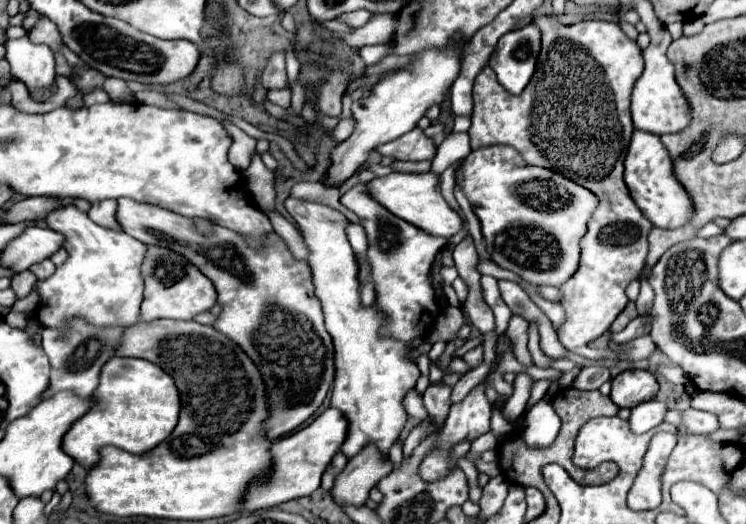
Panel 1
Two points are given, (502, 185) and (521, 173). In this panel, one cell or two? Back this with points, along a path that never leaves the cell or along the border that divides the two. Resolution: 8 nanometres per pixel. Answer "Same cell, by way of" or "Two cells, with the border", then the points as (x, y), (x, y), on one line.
Same cell, by way of (496, 182)

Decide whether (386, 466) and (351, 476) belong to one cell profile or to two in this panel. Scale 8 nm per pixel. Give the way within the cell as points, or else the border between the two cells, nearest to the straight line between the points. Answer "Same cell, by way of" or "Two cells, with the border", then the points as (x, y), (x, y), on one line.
Same cell, by way of (368, 471)

